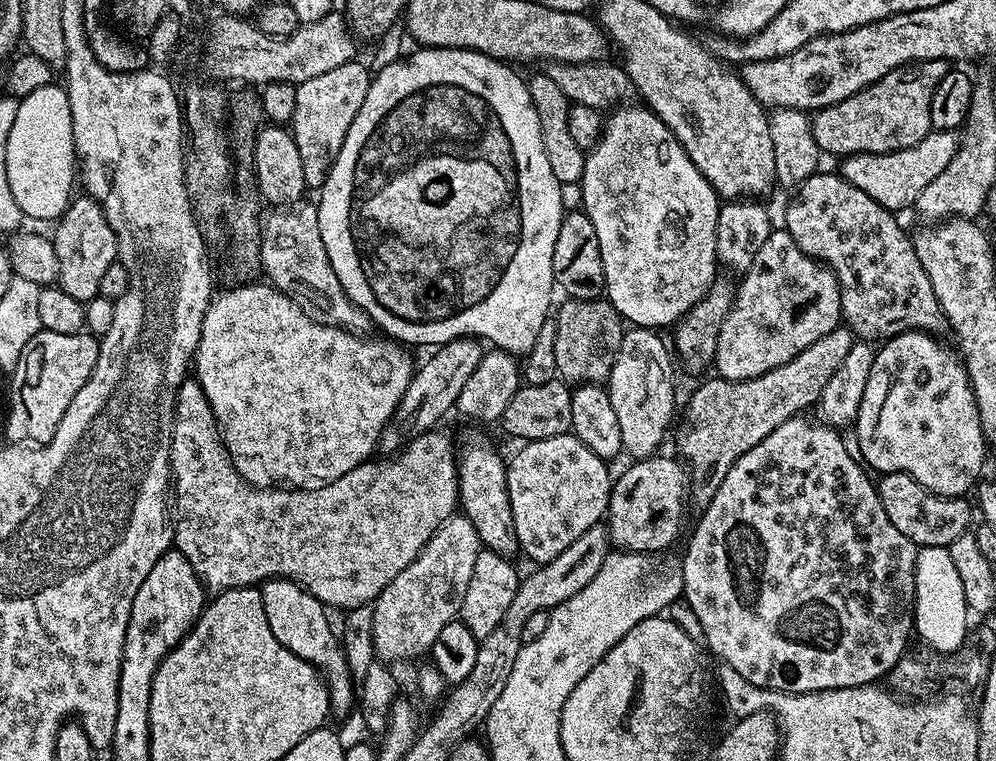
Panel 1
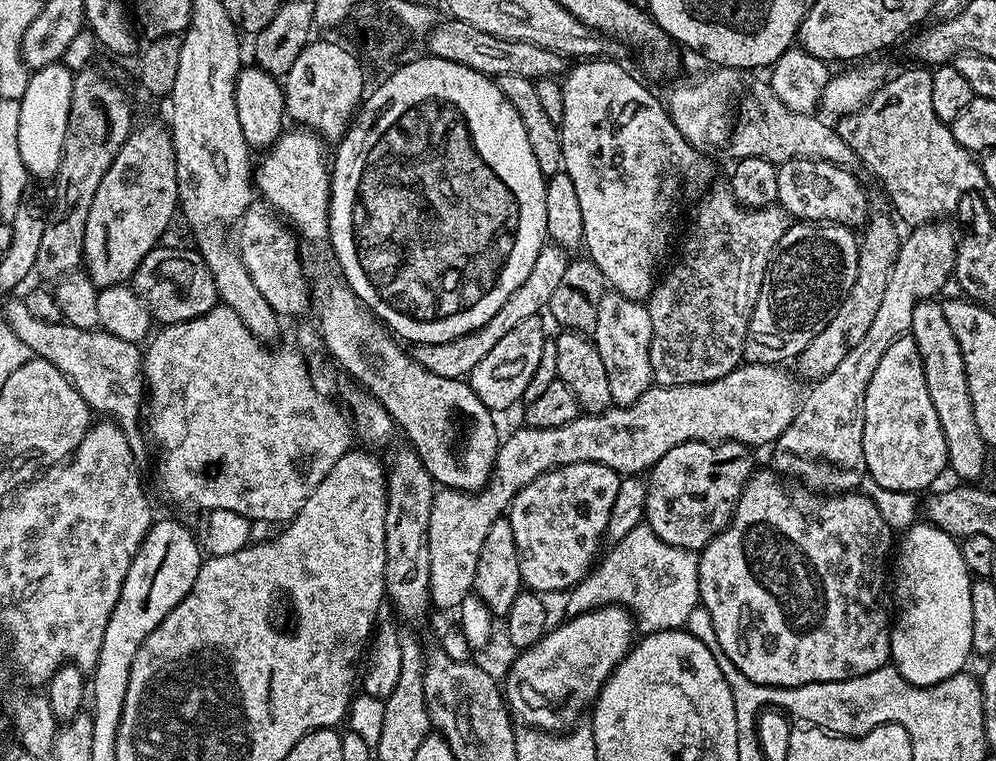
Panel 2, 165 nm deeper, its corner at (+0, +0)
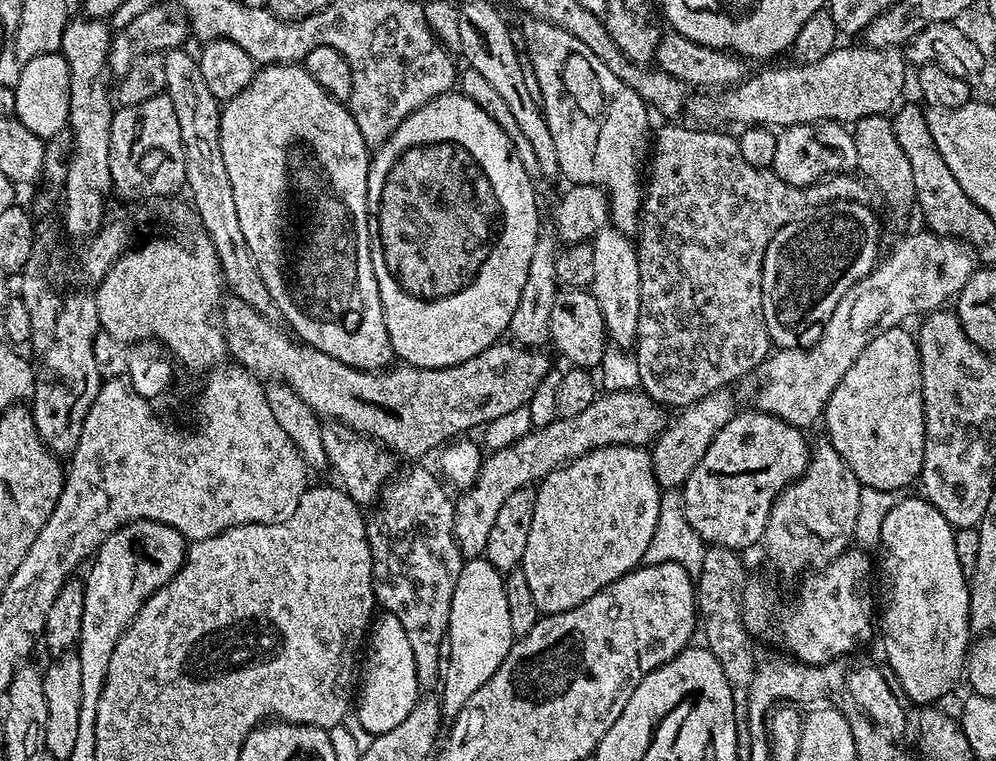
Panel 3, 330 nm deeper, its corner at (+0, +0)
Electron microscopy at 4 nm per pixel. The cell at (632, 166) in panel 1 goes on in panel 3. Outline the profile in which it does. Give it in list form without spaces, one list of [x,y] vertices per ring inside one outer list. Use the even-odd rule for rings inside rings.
[[[535,18],[525,19],[524,24],[524,44],[522,40],[522,48],[526,55],[530,58],[530,62],[534,66],[534,78],[538,82],[538,97],[540,106],[544,110],[544,117],[550,126],[550,135],[554,138],[554,146],[558,150],[558,166],[560,167],[559,175],[568,179],[569,185],[574,184],[592,184],[595,188],[602,188],[608,193],[608,211],[610,213],[611,227],[617,228],[618,231],[625,234],[632,234],[640,227],[640,206],[642,203],[642,176],[640,180],[640,167],[645,167],[646,157],[650,152],[650,132],[648,136],[648,115],[650,109],[644,103],[643,98],[634,90],[630,90],[630,86],[626,86],[626,82],[622,82],[622,78],[618,78],[618,74],[612,73],[602,62],[602,58],[598,58],[598,54],[594,54],[594,50],[590,50],[590,46],[586,46],[586,42],[578,42],[578,38],[574,38],[574,34],[566,34],[566,30],[562,30],[558,26],[554,26],[545,20]]]

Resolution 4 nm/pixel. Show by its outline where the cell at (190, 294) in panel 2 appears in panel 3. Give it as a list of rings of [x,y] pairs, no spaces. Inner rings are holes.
[[[229,295],[223,301],[220,323],[228,342],[231,359],[235,363],[261,381],[277,380],[288,384],[299,394],[302,402],[306,402],[306,406],[314,409],[317,416],[337,424],[344,424],[352,431],[383,444],[397,457],[405,456],[408,462],[419,461],[416,459],[426,455],[431,448],[439,449],[455,441],[461,434],[471,433],[468,432],[471,428],[483,429],[496,418],[527,405],[534,390],[538,390],[538,382],[542,382],[542,378],[550,371],[550,364],[543,356],[543,351],[525,348],[524,345],[515,342],[491,344],[489,348],[482,350],[482,354],[474,354],[474,358],[466,358],[466,362],[445,368],[396,366],[400,368],[393,367],[391,370],[378,372],[358,370],[354,366],[346,366],[346,362],[338,362],[338,358],[330,358],[330,354],[322,354],[322,350],[293,338],[279,323],[266,319],[262,314],[258,314],[258,310],[254,310],[254,306],[246,306],[246,302],[242,302],[234,295]]]

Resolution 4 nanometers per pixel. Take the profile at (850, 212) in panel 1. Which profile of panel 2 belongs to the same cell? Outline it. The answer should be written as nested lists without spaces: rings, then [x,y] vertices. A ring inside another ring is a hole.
[[[787,160],[777,167],[776,173],[779,207],[793,221],[860,226],[870,215],[868,196],[855,171],[825,160]]]

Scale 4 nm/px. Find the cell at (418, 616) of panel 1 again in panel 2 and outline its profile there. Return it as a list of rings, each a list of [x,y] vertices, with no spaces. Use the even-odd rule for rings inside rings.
[[[744,362],[730,374],[726,374],[709,384],[687,384],[686,386],[670,386],[669,388],[653,386],[648,388],[646,394],[642,394],[633,404],[613,406],[604,412],[597,412],[595,414],[581,414],[574,418],[574,422],[566,422],[566,426],[556,426],[554,430],[538,430],[537,428],[520,426],[520,429],[509,440],[507,437],[501,443],[500,449],[496,452],[496,461],[492,467],[492,477],[490,477],[488,484],[484,488],[481,488],[478,492],[460,492],[457,488],[441,487],[437,491],[436,497],[432,500],[432,509],[430,510],[430,586],[428,587],[431,603],[435,607],[437,604],[440,608],[459,609],[461,602],[472,592],[474,570],[478,570],[478,553],[482,551],[482,541],[486,539],[486,533],[489,532],[490,526],[494,526],[494,522],[501,519],[502,514],[507,513],[509,506],[512,504],[512,499],[521,490],[526,486],[530,486],[530,482],[534,482],[534,478],[538,478],[543,472],[549,472],[551,468],[561,468],[562,466],[570,466],[578,462],[594,462],[602,466],[610,466],[615,472],[621,474],[644,474],[656,465],[658,458],[662,458],[662,454],[666,454],[666,450],[674,450],[674,446],[682,446],[686,442],[694,442],[695,440],[707,440],[709,442],[737,440],[740,444],[747,444],[749,446],[757,446],[756,444],[775,445],[776,439],[783,434],[786,426],[790,426],[790,422],[794,422],[796,410],[800,407],[802,399],[801,389],[796,389],[797,377],[791,371],[788,373],[786,369],[787,367],[774,364],[749,364]]]

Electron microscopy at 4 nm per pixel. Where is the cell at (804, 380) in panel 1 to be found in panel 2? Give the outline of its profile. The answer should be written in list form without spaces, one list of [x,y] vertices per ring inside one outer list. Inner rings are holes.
[[[869,215],[862,228],[864,236],[862,232],[859,237],[858,274],[854,278],[854,286],[850,286],[834,318],[826,322],[826,330],[822,330],[822,334],[818,334],[818,338],[814,338],[810,346],[806,346],[806,350],[802,350],[794,361],[794,368],[797,368],[795,371],[801,377],[804,375],[808,382],[821,380],[826,378],[826,374],[831,374],[838,366],[838,362],[842,362],[842,358],[846,358],[846,354],[850,354],[850,350],[854,350],[854,346],[862,342],[866,330],[870,330],[870,325],[878,315],[878,309],[883,296],[886,295],[887,282],[898,258],[902,241],[902,232],[896,229],[897,221],[891,215],[889,216]]]

